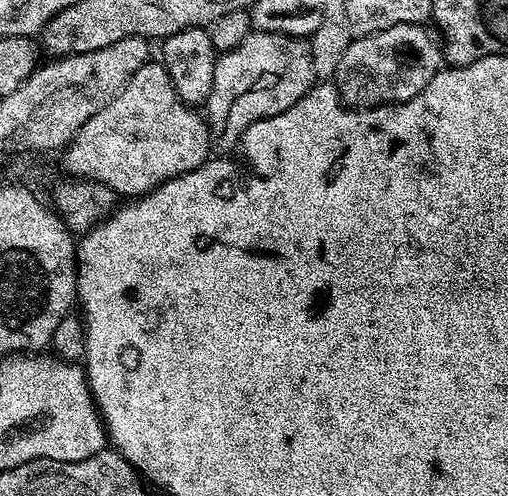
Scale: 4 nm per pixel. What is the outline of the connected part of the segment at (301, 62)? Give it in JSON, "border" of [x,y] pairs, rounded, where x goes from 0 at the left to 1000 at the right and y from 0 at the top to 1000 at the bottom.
{"border":[[[496,65],[465,97],[447,109],[429,111],[425,145],[417,153],[417,185],[402,208],[402,236],[413,258],[413,292],[423,304],[445,306],[451,294],[470,292],[476,268],[504,242],[520,242],[528,234],[551,234],[575,210],[583,210],[620,171],[622,151],[614,137],[614,105],[610,87],[600,77],[577,77],[565,69]]]}

